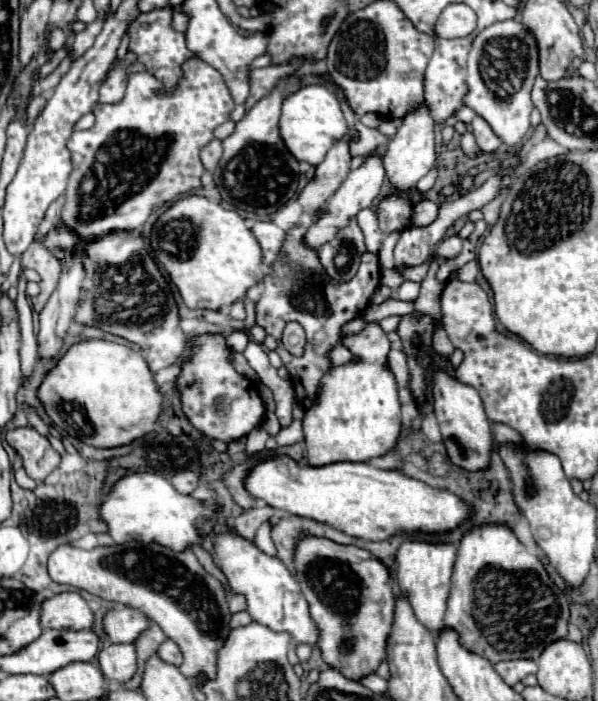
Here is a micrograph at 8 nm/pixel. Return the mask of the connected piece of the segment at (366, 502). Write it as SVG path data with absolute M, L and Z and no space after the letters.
M270 456L258 462L246 474L244 486L254 498L264 500L272 508L280 508L296 516L324 522L348 536L356 536L362 540L386 540L396 532L410 532L410 530L444 532L456 528L470 514L468 506L458 496L446 490L434 490L428 484L408 478L396 470L380 470L364 462L332 462L326 466L310 466L308 462L298 462L290 456Z

